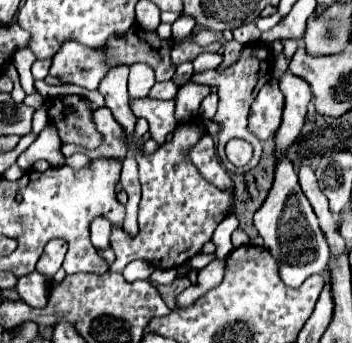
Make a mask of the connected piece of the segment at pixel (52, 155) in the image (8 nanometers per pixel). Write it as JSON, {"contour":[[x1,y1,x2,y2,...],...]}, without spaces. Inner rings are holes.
{"contour":[[48,124,38,134,38,138,18,156,18,166,24,172,28,172,36,160,46,160,50,166,62,166,66,158,64,158,60,146,62,146,62,142,58,138,58,132]]}

